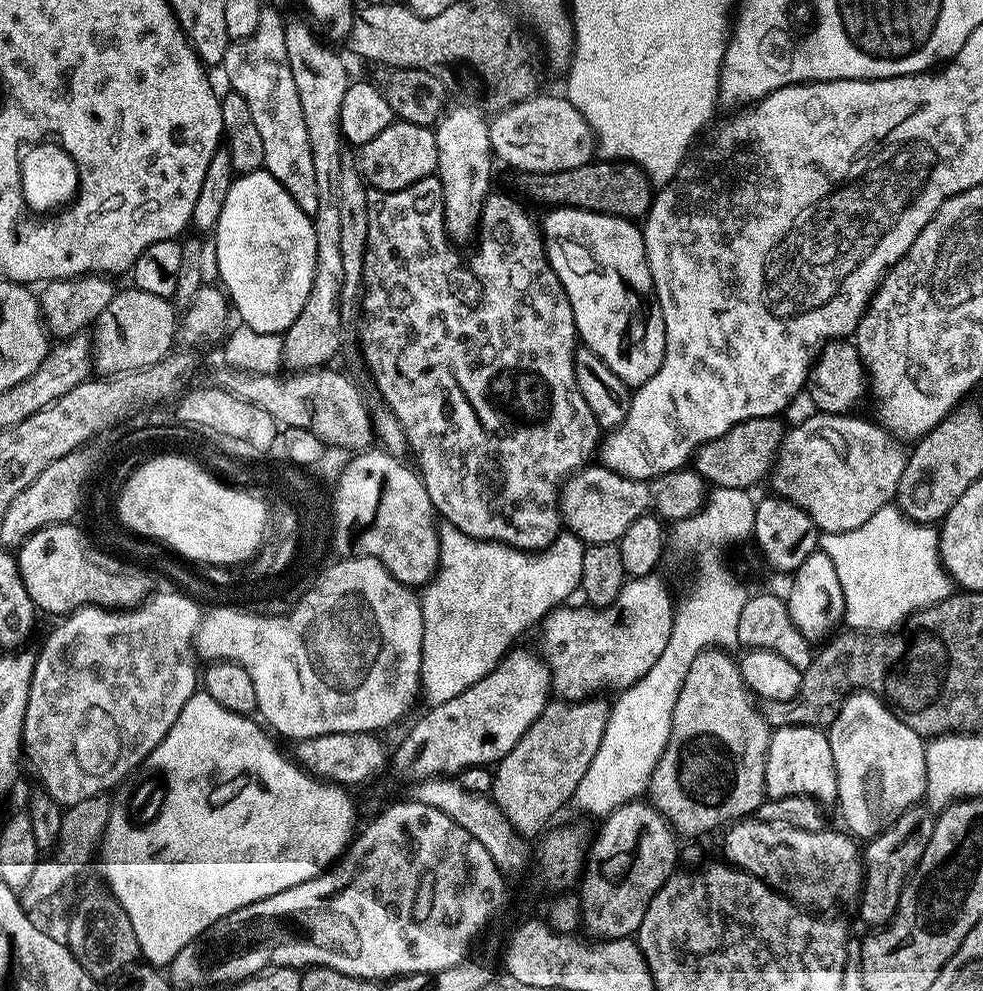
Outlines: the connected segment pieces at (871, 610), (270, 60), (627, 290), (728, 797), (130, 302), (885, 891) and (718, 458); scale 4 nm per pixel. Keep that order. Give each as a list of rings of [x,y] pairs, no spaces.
[[[899,508],[878,510],[858,530],[821,535],[819,547],[830,556],[845,599],[843,623],[857,632],[891,632],[913,612],[953,595],[952,577],[940,563],[940,534],[931,524],[917,524]]]
[[[265,6],[262,18],[258,18],[258,27],[250,38],[242,38],[229,43],[222,71],[228,79],[227,87],[231,91],[242,94],[246,98],[246,106],[250,106],[250,115],[254,117],[254,126],[258,126],[258,135],[262,137],[262,154],[264,168],[274,179],[302,206],[306,215],[313,216],[318,210],[318,185],[314,179],[314,161],[310,154],[310,137],[306,135],[306,122],[302,119],[302,102],[298,102],[298,90],[294,87],[294,74],[290,74],[290,58],[286,58],[286,23],[281,9]]]
[[[552,206],[542,224],[544,253],[548,255],[554,274],[562,282],[570,298],[570,306],[576,323],[576,335],[583,347],[596,352],[618,378],[629,386],[647,382],[662,366],[666,334],[660,303],[652,291],[652,275],[644,253],[644,233],[631,220],[620,216],[607,216],[601,212],[583,212],[580,208]]]
[[[723,648],[706,649],[690,662],[686,682],[682,682],[678,702],[674,702],[669,741],[649,780],[647,799],[668,819],[673,832],[681,837],[704,836],[719,824],[728,826],[741,818],[751,817],[766,799],[766,754],[772,734],[773,729],[768,727],[759,707],[744,687],[737,657]]]
[[[135,286],[127,287],[117,291],[90,332],[92,362],[104,378],[154,366],[173,351],[178,340],[178,312],[173,301],[167,296],[146,294],[146,290]]]
[[[917,806],[907,808],[889,828],[883,828],[877,836],[863,845],[864,883],[858,893],[860,916],[872,926],[883,926],[898,910],[898,898],[902,898],[904,881],[916,871],[918,862],[934,834],[936,816],[931,808]]]
[[[759,416],[738,422],[738,426],[726,430],[726,434],[701,444],[696,449],[694,470],[709,485],[717,488],[755,489],[755,484],[771,473],[780,445],[784,443],[786,424],[782,421],[783,419],[774,416]]]

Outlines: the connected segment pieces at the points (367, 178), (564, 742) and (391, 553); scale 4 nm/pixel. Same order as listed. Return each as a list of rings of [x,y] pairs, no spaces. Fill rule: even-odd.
[[[396,120],[378,138],[359,145],[358,167],[364,183],[378,192],[402,190],[422,178],[433,175],[438,162],[438,142],[432,128],[418,126],[414,122]]]
[[[604,698],[590,700],[549,699],[538,718],[518,738],[514,750],[495,765],[491,798],[510,826],[525,838],[539,837],[553,823],[560,807],[571,801],[601,745],[610,704]]]
[[[364,450],[359,454],[351,457],[352,461],[344,468],[344,473],[340,476],[340,481],[336,484],[336,493],[330,496],[330,536],[334,541],[336,539],[336,548],[340,551],[341,557],[347,558],[350,556],[369,556],[378,562],[382,562],[382,566],[386,566],[386,570],[390,570],[390,574],[399,584],[404,584],[407,588],[416,590],[431,580],[436,567],[440,565],[440,533],[438,531],[438,517],[436,510],[430,502],[430,494],[426,494],[426,486],[423,480],[411,467],[407,468],[396,457],[386,450],[380,452],[372,452],[373,450]]]

